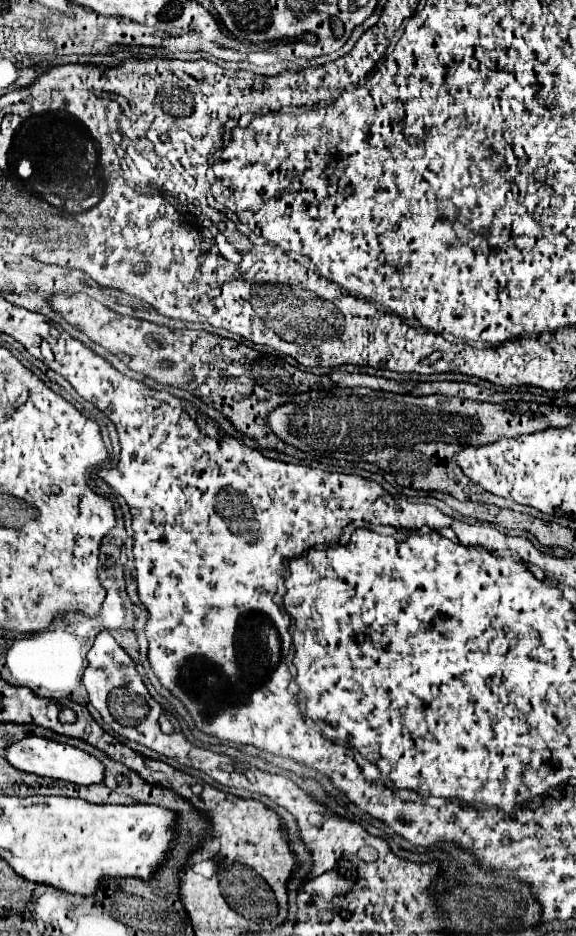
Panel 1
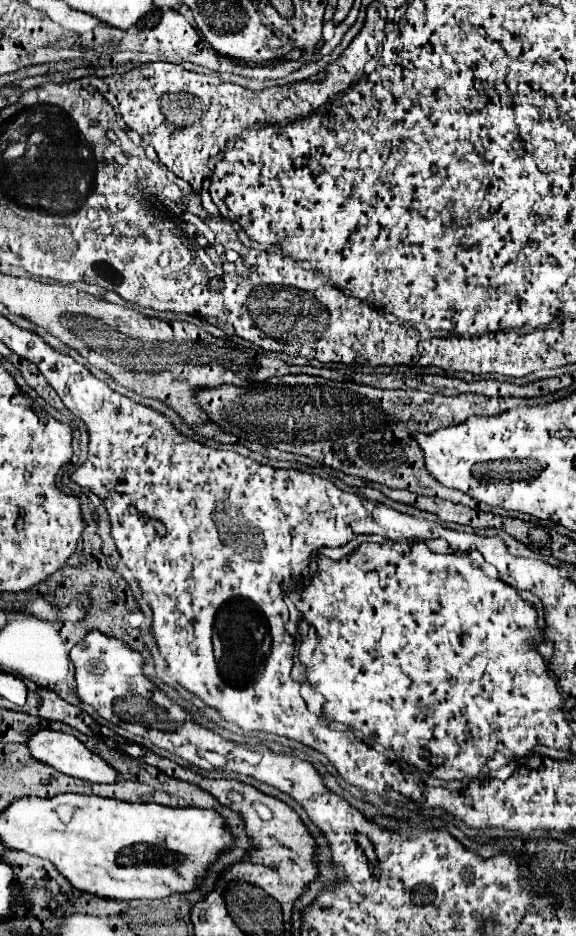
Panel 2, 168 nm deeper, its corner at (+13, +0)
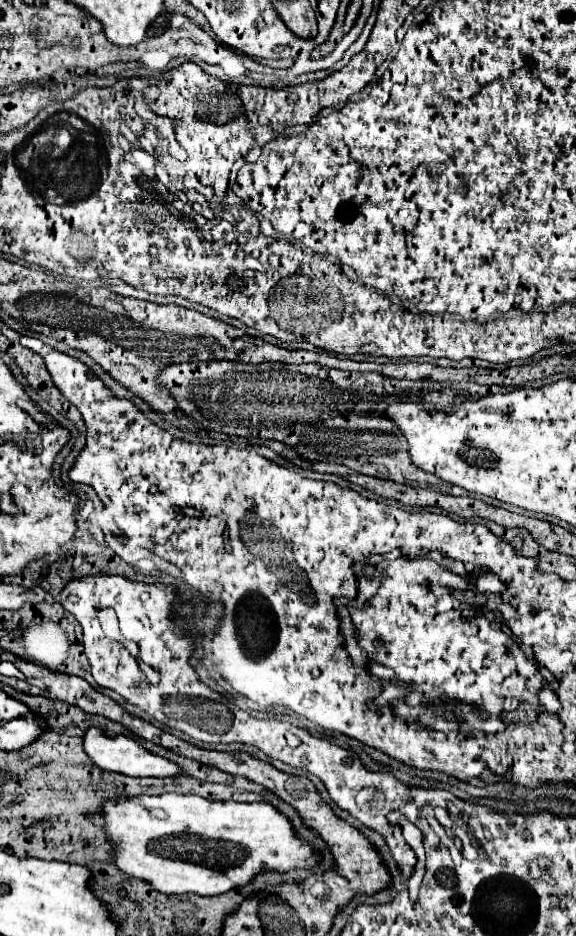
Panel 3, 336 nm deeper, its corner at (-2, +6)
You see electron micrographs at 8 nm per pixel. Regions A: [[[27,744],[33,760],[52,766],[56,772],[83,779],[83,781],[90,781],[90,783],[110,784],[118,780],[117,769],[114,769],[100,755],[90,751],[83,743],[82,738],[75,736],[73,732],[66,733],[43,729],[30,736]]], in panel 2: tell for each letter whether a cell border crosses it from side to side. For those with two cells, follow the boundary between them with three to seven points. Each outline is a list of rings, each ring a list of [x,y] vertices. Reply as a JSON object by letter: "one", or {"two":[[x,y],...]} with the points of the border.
{"A":"one"}

